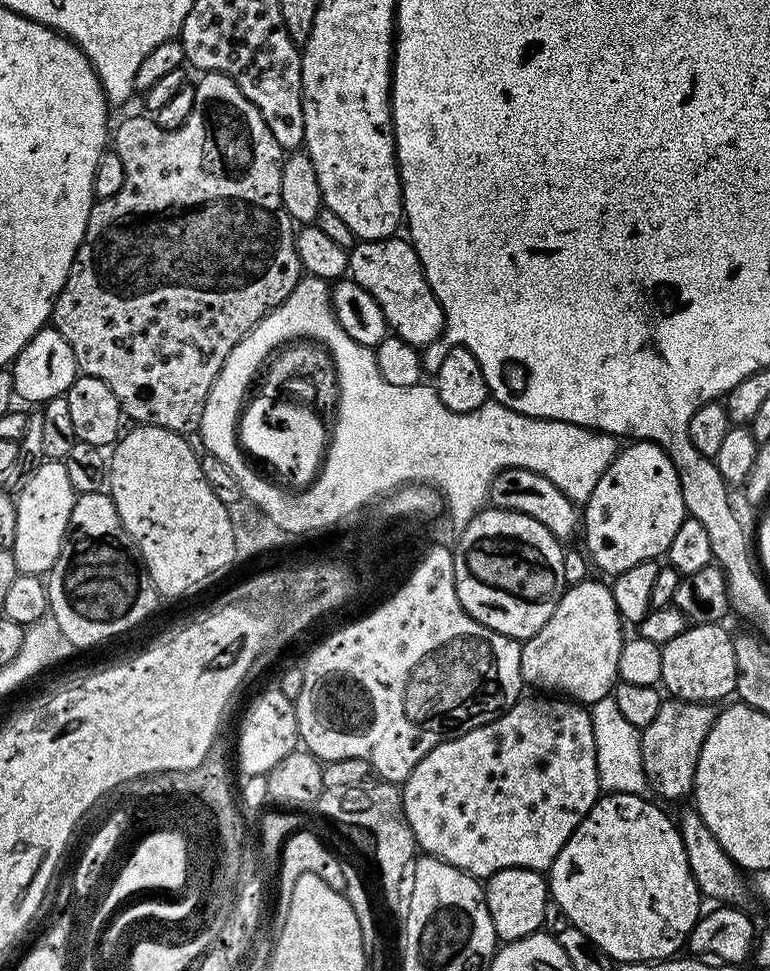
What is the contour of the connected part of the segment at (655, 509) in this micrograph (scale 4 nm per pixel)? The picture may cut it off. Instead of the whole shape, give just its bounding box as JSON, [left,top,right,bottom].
[582,440,686,574]

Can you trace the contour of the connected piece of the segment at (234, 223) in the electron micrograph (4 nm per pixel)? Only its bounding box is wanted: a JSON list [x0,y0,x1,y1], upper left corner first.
[51,72,302,437]

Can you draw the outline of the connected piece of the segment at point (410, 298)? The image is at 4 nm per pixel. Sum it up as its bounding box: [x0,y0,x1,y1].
[347,235,444,350]

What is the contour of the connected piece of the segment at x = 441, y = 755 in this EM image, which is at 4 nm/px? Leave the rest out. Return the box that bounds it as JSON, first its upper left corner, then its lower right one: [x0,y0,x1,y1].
[402,694,602,878]

